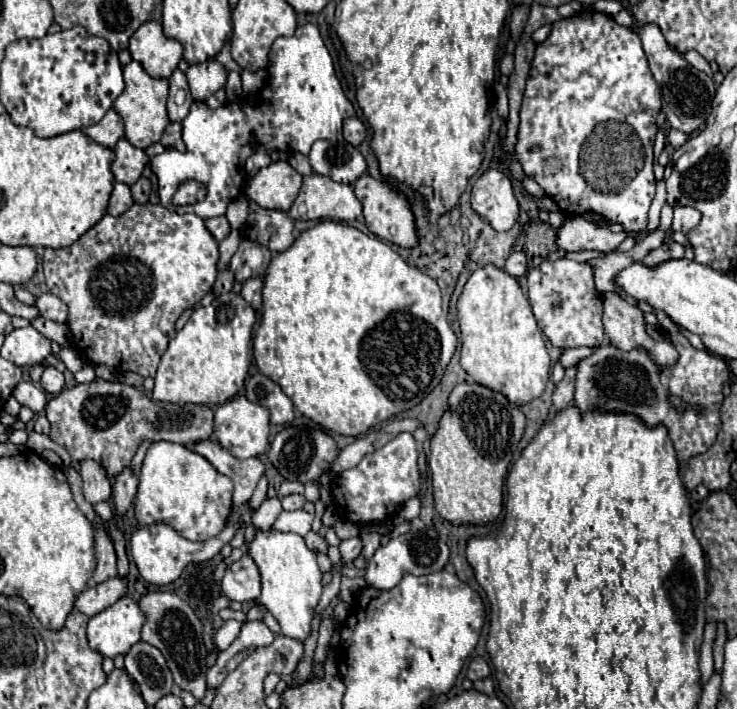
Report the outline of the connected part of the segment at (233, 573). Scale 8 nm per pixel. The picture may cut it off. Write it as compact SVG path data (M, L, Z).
M246 553L226 569L226 575L222 577L222 591L232 601L258 601L260 573L256 563Z

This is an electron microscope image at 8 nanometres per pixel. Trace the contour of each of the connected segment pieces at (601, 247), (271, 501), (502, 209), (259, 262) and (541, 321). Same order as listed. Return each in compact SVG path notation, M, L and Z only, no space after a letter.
M568 217L558 229L556 245L568 252L610 252L626 239L626 233L612 233L586 221L584 217Z
M268 497L268 499L264 499L262 505L260 505L260 509L252 513L254 527L272 527L280 511L282 511L280 497Z
M490 169L472 187L472 209L496 231L508 231L518 219L518 201L508 175Z
M242 239L238 251L234 253L230 261L230 269L234 271L238 281L246 281L256 275L264 275L270 265L272 253L266 247L258 247L258 243L250 243L248 239Z
M570 259L544 261L528 273L528 299L538 327L554 347L598 347L604 341L602 299L594 287L594 275L586 263L576 263Z

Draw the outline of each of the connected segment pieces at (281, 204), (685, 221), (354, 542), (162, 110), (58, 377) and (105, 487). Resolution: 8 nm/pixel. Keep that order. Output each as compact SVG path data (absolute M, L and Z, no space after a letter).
M276 161L256 173L256 177L250 181L248 197L264 209L290 211L300 187L302 175L288 163Z
M676 207L674 209L674 223L672 223L672 229L674 231L682 231L682 233L688 233L692 231L694 227L698 227L702 219L702 213L694 207Z
M352 537L348 541L342 541L340 543L340 553L342 553L342 559L346 561L346 565L350 565L362 551L362 537Z
M136 61L124 65L124 81L126 87L122 91L122 95L114 101L114 109L118 111L118 115L124 119L124 127L126 127L126 139L140 149L146 149L154 143L158 143L164 135L164 129L170 123L168 117L168 109L166 109L166 99L168 99L168 79L154 79L150 77L144 67Z
M44 367L44 375L40 379L40 385L46 393L58 395L64 389L64 375L60 371L56 371L54 367Z
M84 459L80 461L80 475L82 475L82 491L84 497L96 505L100 501L108 501L112 497L112 485L110 479L106 475L106 471L102 469L100 463L92 461L92 459Z

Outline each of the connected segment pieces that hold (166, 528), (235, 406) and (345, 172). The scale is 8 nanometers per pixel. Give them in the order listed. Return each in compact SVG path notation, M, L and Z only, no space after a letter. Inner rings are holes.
M154 523L154 525L146 525L146 527L138 527L134 529L132 537L130 537L130 553L132 559L140 571L140 575L152 583L152 585L168 585L172 581L176 581L184 567L190 561L208 561L212 559L216 553L220 553L224 543L230 543L234 531L238 529L238 525L228 525L220 535L216 535L214 539L202 541L202 543L192 543L188 539L184 539L178 531L174 531L170 525L166 523Z
M244 395L230 399L228 403L220 405L214 413L214 437L222 447L226 447L232 455L238 455L238 459L256 457L266 451L268 445L268 411L256 403L250 403Z
M318 141L314 143L308 159L314 173L326 175L338 183L352 185L362 173L366 173L366 161L362 153L350 143Z

